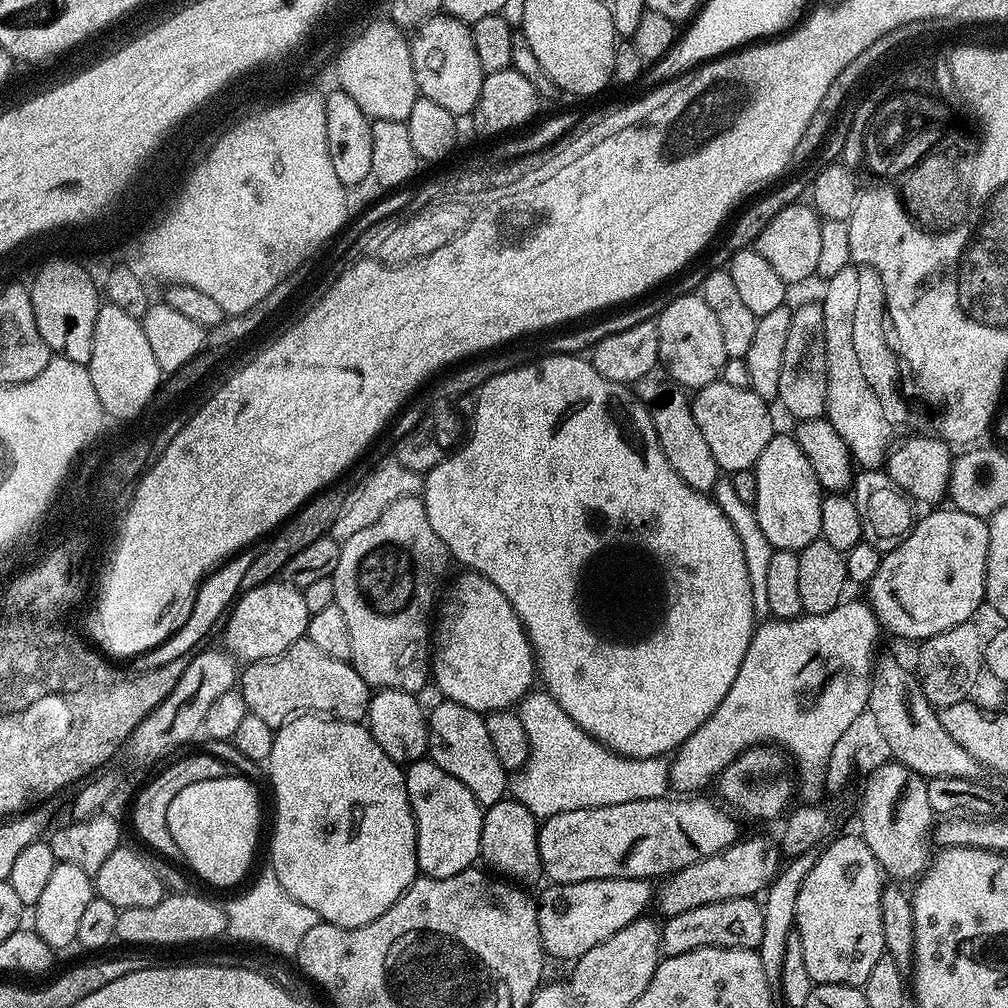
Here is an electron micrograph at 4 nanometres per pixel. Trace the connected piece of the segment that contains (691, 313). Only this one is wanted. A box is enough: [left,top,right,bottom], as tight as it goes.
[656,294,729,390]

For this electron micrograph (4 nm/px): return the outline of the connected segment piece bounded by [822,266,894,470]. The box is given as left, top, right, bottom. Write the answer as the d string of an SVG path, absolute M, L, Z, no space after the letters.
M849 266L839 270L826 280L828 289L824 292L822 303L824 305L824 322L826 324L826 346L828 347L828 401L826 402L826 419L838 434L842 434L842 442L852 451L852 459L861 469L876 470L885 463L886 453L893 443L894 432L888 424L884 424L884 416L880 416L880 404L872 400L872 392L868 392L868 384L864 384L864 376L860 376L859 364L855 361L852 349L853 327L856 291L858 291L859 274L855 267Z

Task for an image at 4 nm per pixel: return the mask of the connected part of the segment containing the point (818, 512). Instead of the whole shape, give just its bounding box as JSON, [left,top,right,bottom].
[754,434,825,553]

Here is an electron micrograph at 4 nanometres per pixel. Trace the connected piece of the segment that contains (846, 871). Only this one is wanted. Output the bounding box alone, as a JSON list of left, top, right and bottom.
[794,835,886,988]

